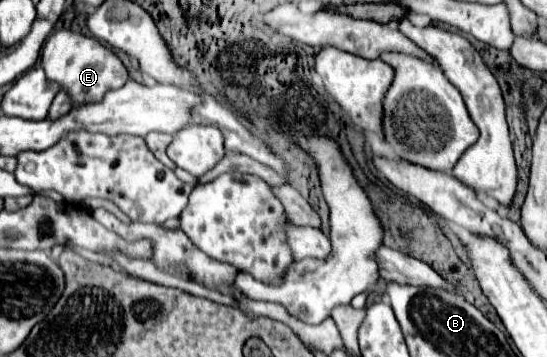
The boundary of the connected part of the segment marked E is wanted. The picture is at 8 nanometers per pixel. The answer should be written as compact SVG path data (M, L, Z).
M61 29L49 35L49 39L43 45L41 65L47 77L59 83L61 89L69 93L69 97L75 101L73 107L99 101L105 95L105 91L119 89L127 83L127 69L111 49L103 47L93 37L73 33L71 29Z

